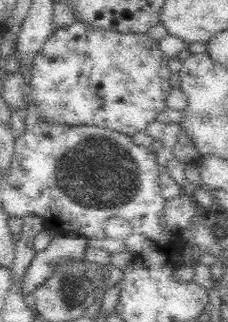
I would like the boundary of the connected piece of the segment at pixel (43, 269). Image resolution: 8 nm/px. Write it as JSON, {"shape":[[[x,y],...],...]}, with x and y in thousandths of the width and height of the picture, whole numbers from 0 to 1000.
{"shape":[[[285,727],[241,733],[189,780],[154,780],[154,798],[96,876],[105,919],[132,925],[145,904],[206,873],[232,839],[289,804],[364,801],[386,767],[377,733]]]}

